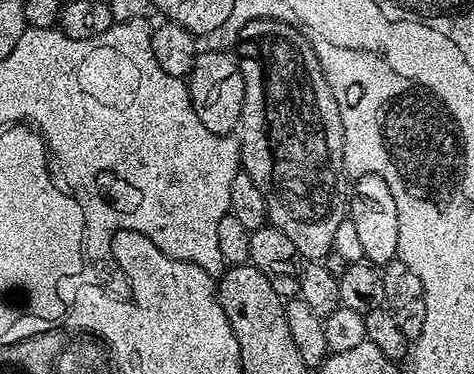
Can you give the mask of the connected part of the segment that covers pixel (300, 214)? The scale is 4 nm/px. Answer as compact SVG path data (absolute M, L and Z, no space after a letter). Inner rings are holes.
M253 19L250 23L240 26L239 36L241 38L248 37L244 49L246 52L252 53L249 57L243 58L241 56L238 61L244 80L244 110L238 126L240 164L243 172L248 173L250 179L254 179L254 183L258 183L258 187L264 192L264 198L268 204L268 221L275 225L277 229L280 229L282 235L286 235L286 239L290 239L290 243L294 243L294 247L298 247L301 257L308 261L323 262L324 256L333 252L332 244L334 243L334 235L338 232L338 223L346 220L346 214L350 209L349 194L344 194L344 177L346 178L344 128L342 127L340 108L334 99L334 91L330 91L330 83L326 83L326 75L320 69L318 55L314 51L314 47L302 36L295 25L288 25L284 21L273 21L271 19Z

